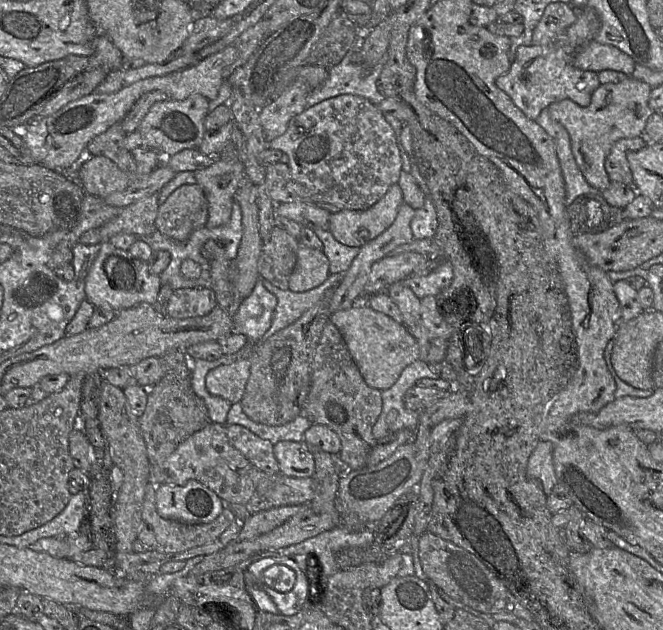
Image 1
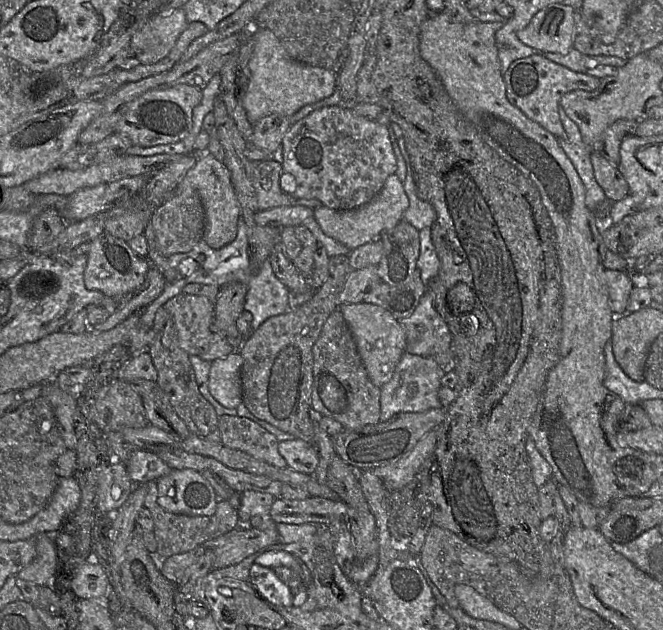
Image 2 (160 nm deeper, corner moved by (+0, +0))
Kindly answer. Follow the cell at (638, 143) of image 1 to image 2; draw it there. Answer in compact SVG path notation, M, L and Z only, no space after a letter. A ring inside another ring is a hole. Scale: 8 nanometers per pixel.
M620 119L611 124L593 146L611 164L618 166L620 162L620 145L628 135L634 135L638 121Z

